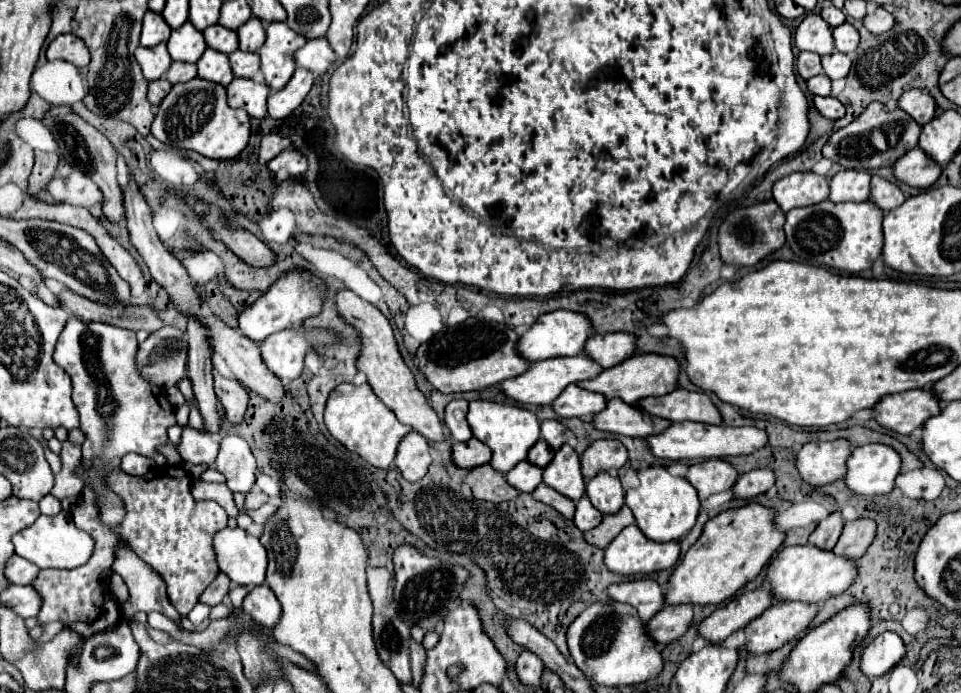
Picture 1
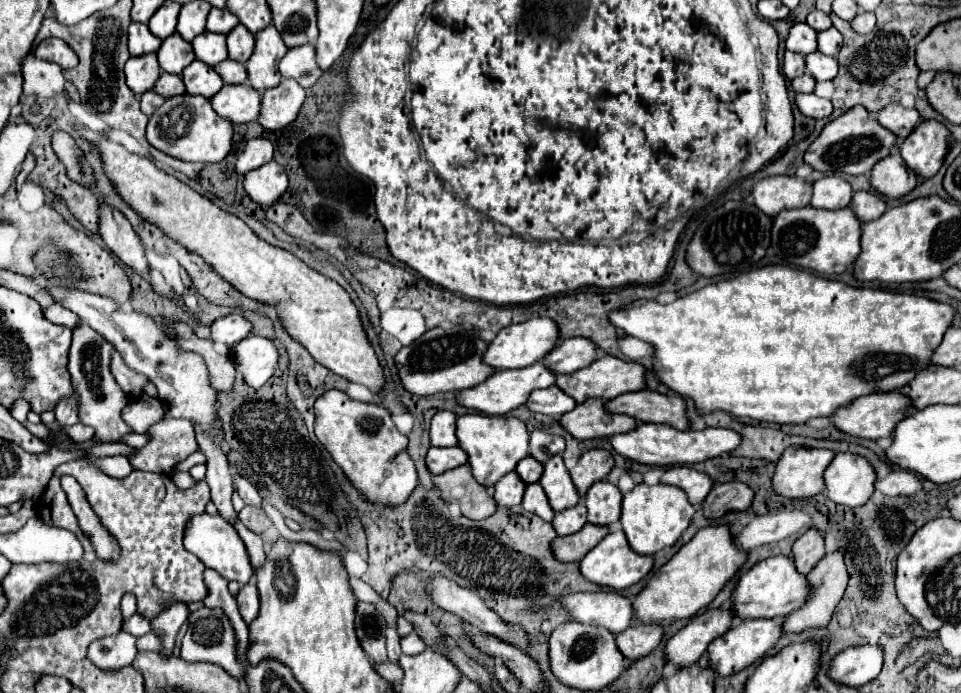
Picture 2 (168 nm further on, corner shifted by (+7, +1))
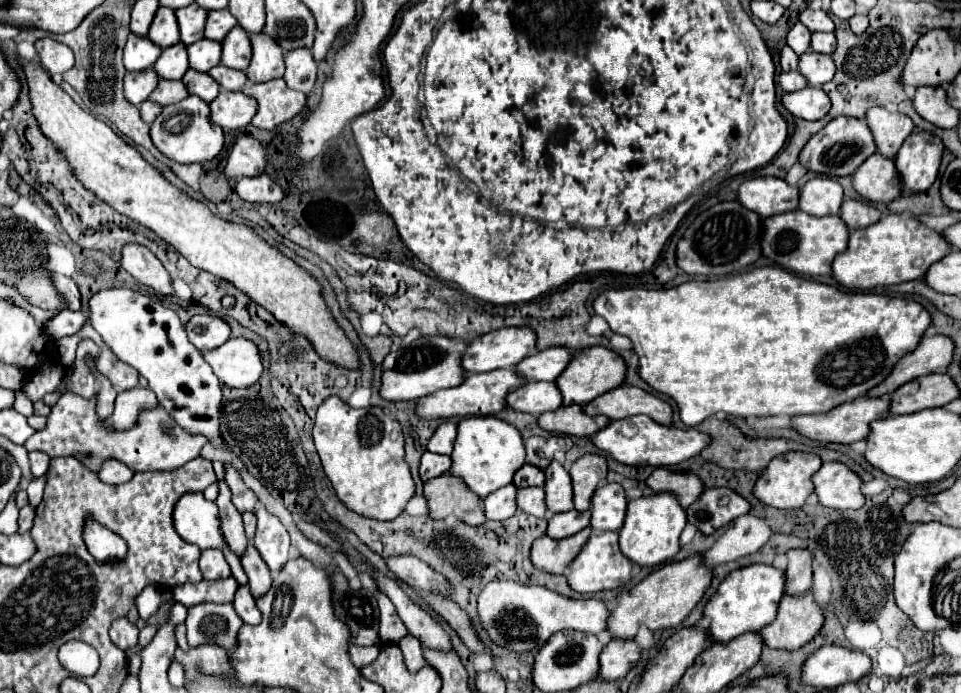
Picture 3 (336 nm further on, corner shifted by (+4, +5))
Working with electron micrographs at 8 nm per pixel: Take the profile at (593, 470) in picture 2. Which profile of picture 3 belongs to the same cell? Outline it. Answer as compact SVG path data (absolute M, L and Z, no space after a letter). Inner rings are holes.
M585 454L577 462L573 462L569 472L573 478L575 510L579 510L579 512L589 510L593 492L605 482L605 476L607 476L605 458L599 454Z

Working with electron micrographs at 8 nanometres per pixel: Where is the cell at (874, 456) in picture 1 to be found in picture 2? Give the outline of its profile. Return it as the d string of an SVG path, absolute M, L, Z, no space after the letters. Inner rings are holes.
M842 452L836 454L824 472L826 490L824 494L842 506L862 506L874 494L876 470L874 466L858 454Z

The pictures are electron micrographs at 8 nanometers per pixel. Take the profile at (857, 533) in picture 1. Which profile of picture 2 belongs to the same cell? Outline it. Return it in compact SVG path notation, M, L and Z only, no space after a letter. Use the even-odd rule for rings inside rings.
M834 550L830 554L826 554L818 564L816 568L812 568L812 572L808 574L808 580L812 580L812 596L810 600L796 612L788 614L784 618L784 634L788 632L802 632L806 628L822 628L828 624L836 604L840 602L844 590L846 590L846 582L848 582L848 570L846 570L846 564L844 564L844 554L840 550Z

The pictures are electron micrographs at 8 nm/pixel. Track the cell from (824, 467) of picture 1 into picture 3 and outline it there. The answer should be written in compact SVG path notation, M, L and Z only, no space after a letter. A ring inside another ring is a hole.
M787 452L771 460L771 464L765 468L765 472L759 474L753 494L757 500L761 500L767 506L779 508L779 510L793 510L801 508L809 494L813 494L813 482L811 476L821 468L821 458L815 454L803 454L803 452Z

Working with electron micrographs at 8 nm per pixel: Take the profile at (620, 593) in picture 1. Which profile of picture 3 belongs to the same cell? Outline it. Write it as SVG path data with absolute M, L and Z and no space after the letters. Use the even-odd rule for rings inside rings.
M493 580L477 596L479 622L489 634L489 640L515 654L543 646L551 634L561 630L577 630L599 634L607 628L609 610L601 600L573 600L541 586L521 586L511 580Z

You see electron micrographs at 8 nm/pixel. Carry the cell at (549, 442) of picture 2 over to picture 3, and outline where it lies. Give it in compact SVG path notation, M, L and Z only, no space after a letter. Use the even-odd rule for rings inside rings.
M531 436L525 440L525 452L527 452L527 464L545 470L551 460L553 454L557 450L569 450L571 448L571 440L565 436L555 436L555 438L543 438L543 436Z

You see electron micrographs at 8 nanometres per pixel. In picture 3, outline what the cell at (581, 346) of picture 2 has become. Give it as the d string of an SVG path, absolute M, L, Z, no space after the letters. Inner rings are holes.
M555 346L527 356L525 360L521 360L519 366L515 366L515 370L521 372L525 380L555 382L557 376L567 368L571 358L573 356L565 346Z

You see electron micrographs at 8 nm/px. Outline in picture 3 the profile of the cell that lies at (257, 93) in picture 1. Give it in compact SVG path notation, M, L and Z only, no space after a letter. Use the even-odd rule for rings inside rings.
M221 90L219 96L209 104L211 122L219 124L223 130L239 130L251 122L257 112L257 102L243 92Z

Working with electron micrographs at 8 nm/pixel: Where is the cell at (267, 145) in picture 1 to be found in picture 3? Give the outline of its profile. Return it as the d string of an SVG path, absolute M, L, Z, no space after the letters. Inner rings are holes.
M239 138L225 164L227 178L259 176L265 168L265 150L253 138Z

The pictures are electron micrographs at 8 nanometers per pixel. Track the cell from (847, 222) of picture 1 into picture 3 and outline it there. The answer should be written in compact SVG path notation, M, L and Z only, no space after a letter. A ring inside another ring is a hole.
M793 210L763 220L761 254L799 276L831 274L833 258L847 248L847 242L849 242L849 230L839 216L817 218L801 210Z

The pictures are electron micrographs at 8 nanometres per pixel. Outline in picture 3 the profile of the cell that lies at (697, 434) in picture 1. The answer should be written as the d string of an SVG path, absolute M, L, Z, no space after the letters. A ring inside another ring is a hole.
M627 416L621 420L609 422L603 430L599 430L595 436L589 436L589 440L603 452L611 454L619 464L627 466L669 466L679 464L691 456L697 456L707 444L707 434L701 434L695 428L675 428L675 426L661 426L653 422L647 416ZM631 428L631 432L627 430Z

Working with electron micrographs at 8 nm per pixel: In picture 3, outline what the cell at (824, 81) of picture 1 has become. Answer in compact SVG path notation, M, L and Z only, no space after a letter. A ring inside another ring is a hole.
M795 70L795 72L781 72L779 84L781 84L781 88L787 88L785 92L795 92L795 90L805 88L807 86L807 80Z

